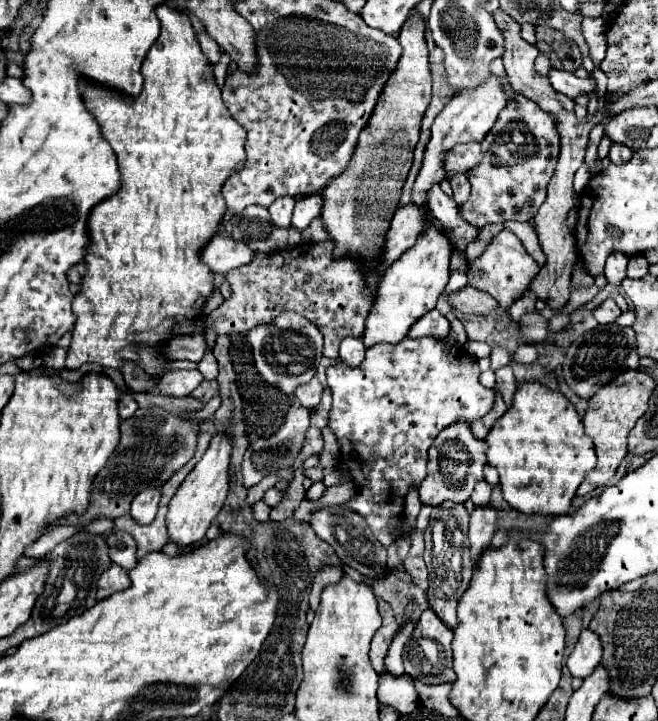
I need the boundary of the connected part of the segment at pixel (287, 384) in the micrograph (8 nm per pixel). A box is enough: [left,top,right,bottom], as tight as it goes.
[247,314,323,396]

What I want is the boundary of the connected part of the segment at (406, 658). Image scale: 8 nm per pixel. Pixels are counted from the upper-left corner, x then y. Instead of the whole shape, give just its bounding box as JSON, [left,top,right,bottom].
[403,608,455,684]

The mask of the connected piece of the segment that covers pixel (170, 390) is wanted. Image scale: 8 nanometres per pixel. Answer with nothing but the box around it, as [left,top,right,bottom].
[151,370,203,396]

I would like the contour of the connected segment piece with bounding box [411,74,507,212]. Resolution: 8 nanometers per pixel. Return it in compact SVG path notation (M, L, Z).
M491 74L485 82L479 82L479 86L459 90L453 96L453 100L437 114L437 118L435 118L435 122L431 126L431 140L427 144L423 166L421 166L419 176L415 180L415 186L413 186L413 198L411 198L411 202L415 202L417 206L421 206L427 212L425 190L429 190L431 184L441 182L445 178L445 174L443 174L443 154L451 146L461 144L461 142L471 142L471 140L481 142L481 138L493 128L493 124L497 120L497 114L503 110L505 104L507 104L505 84L503 84L503 78L495 76L495 74Z

